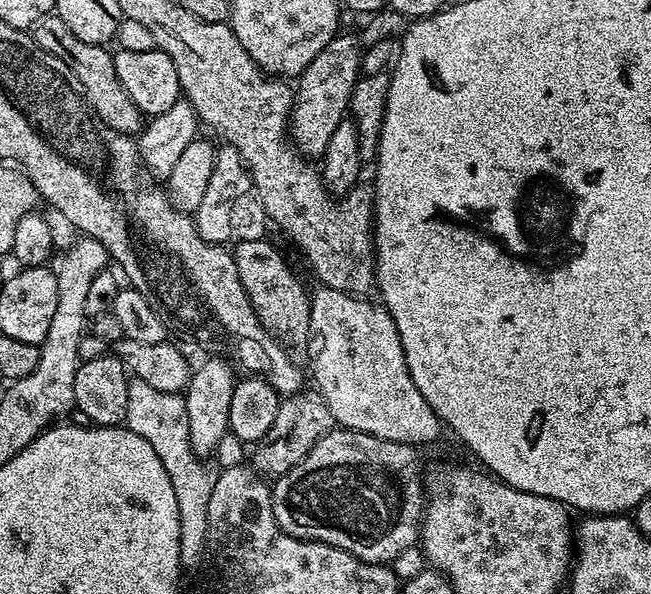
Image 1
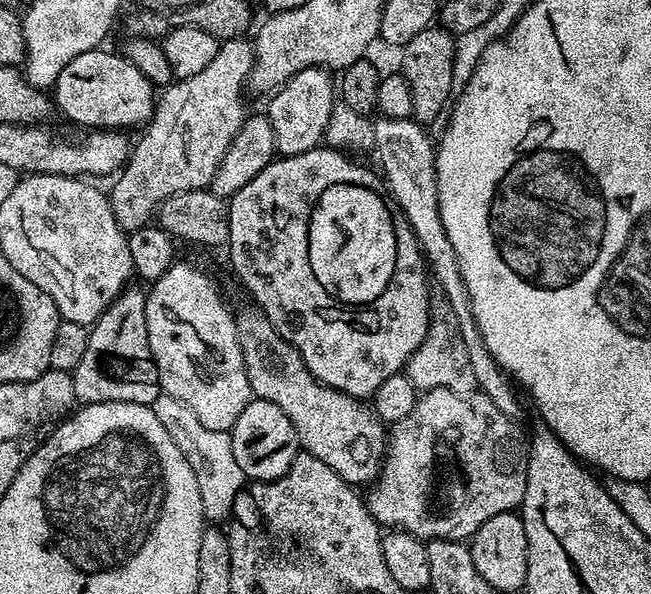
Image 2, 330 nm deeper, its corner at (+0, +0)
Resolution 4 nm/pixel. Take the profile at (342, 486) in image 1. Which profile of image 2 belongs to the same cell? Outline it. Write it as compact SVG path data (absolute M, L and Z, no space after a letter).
M445 388L427 389L417 399L415 406L410 410L406 418L402 418L396 424L391 425L386 436L386 451L384 463L380 466L378 479L367 489L366 503L368 513L376 519L377 524L388 530L403 530L414 534L425 542L430 540L459 540L467 541L475 536L476 531L482 526L482 522L490 522L494 514L503 512L516 512L526 494L526 470L528 469L528 440L520 433L521 425L517 421L510 419L506 414L502 414L494 402L483 394L469 394L463 396L457 392L451 392Z

